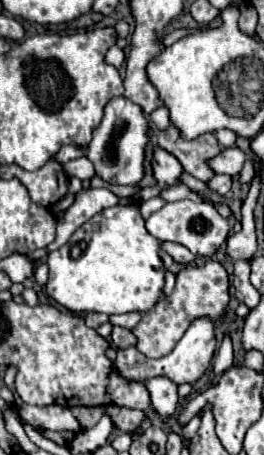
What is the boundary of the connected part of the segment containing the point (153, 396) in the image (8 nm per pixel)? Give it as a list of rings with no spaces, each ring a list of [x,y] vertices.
[[[156,376],[146,380],[146,388],[150,392],[150,400],[152,400],[152,408],[162,414],[174,414],[176,406],[178,406],[178,386],[166,378],[166,376]]]

